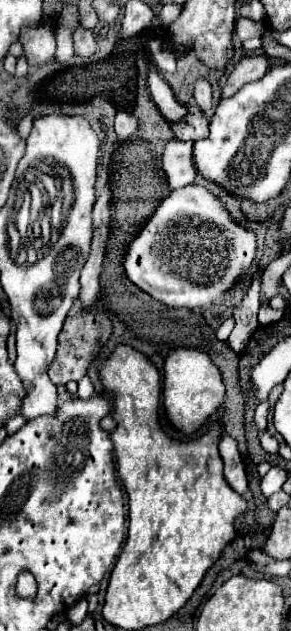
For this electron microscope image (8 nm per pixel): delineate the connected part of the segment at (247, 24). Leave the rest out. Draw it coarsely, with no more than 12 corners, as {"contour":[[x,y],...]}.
{"contour":[[237,19],[239,39],[263,35],[263,23]]}

